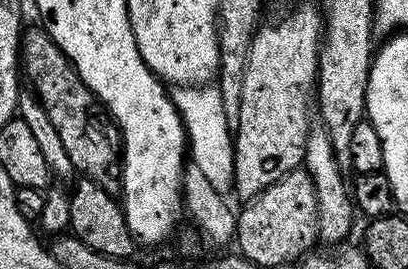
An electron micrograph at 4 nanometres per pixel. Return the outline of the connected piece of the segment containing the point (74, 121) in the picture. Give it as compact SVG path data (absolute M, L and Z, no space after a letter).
M28 28L21 37L19 59L22 76L24 78L32 77L35 80L33 82L35 94L41 99L53 127L57 127L57 135L61 135L61 144L64 145L65 151L69 151L69 159L73 163L76 174L85 176L91 181L96 181L101 187L105 187L105 191L109 193L118 194L121 189L121 161L117 156L116 146L115 149L111 146L110 139L99 130L98 123L91 118L91 101L93 105L91 89L79 78L77 71L71 65L71 60L64 55L61 47L57 47L57 43L48 35L46 28L38 28L31 30Z

